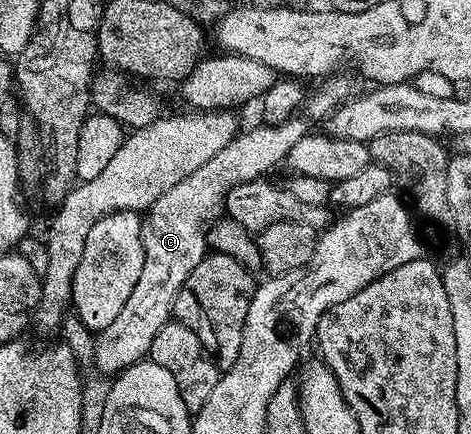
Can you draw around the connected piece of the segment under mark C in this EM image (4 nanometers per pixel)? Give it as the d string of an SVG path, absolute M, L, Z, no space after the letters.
M341 76L326 77L321 84L325 86L319 87L314 94L312 91L306 97L303 107L304 116L288 118L283 120L283 124L275 124L274 126L256 124L257 126L251 127L246 134L245 131L238 132L231 140L231 144L227 144L227 148L223 148L223 152L211 156L211 160L207 160L207 164L195 168L195 172L191 172L191 176L183 176L183 180L179 180L179 184L167 188L167 192L163 192L163 196L159 196L159 200L155 200L155 204L149 206L141 224L143 272L139 272L139 281L135 283L135 288L131 288L131 296L127 296L127 304L123 304L119 316L115 316L115 320L111 320L111 324L107 324L107 328L96 335L97 343L93 346L93 358L97 361L97 366L103 373L109 374L108 376L116 375L128 366L133 366L136 362L142 361L148 355L151 340L155 340L159 328L163 328L163 324L167 324L173 318L175 296L179 296L179 292L186 289L191 272L205 259L207 235L214 221L225 214L225 197L228 196L229 190L244 182L264 179L268 175L265 174L268 170L273 169L279 162L284 163L288 159L291 148L295 148L295 144L299 144L299 140L303 140L303 136L311 133L311 126L305 119L306 116L324 120L342 102L346 101L347 94L344 94L341 90L347 89L349 82L345 78L337 77Z

